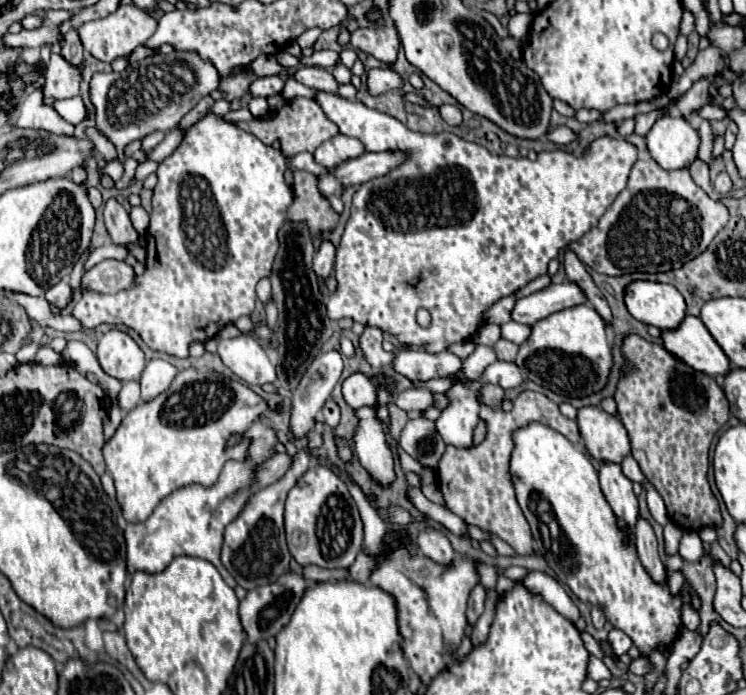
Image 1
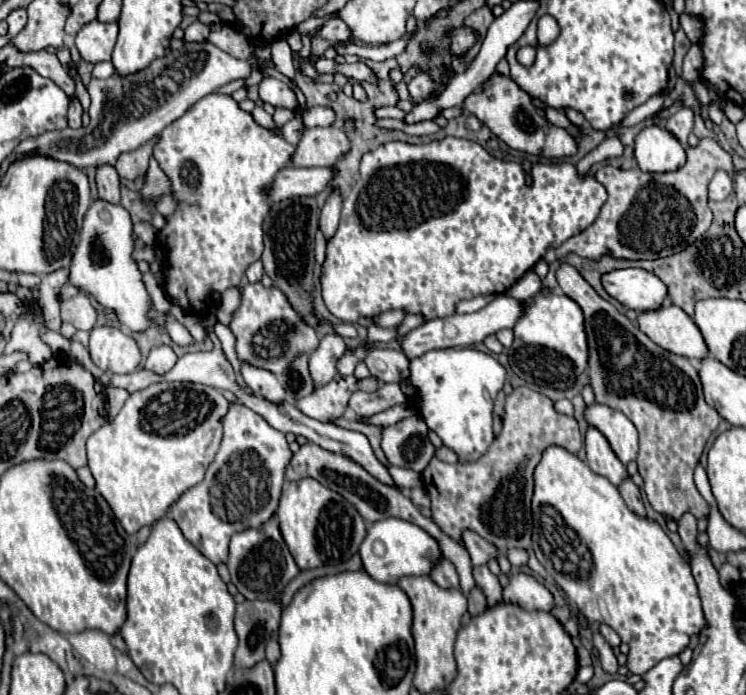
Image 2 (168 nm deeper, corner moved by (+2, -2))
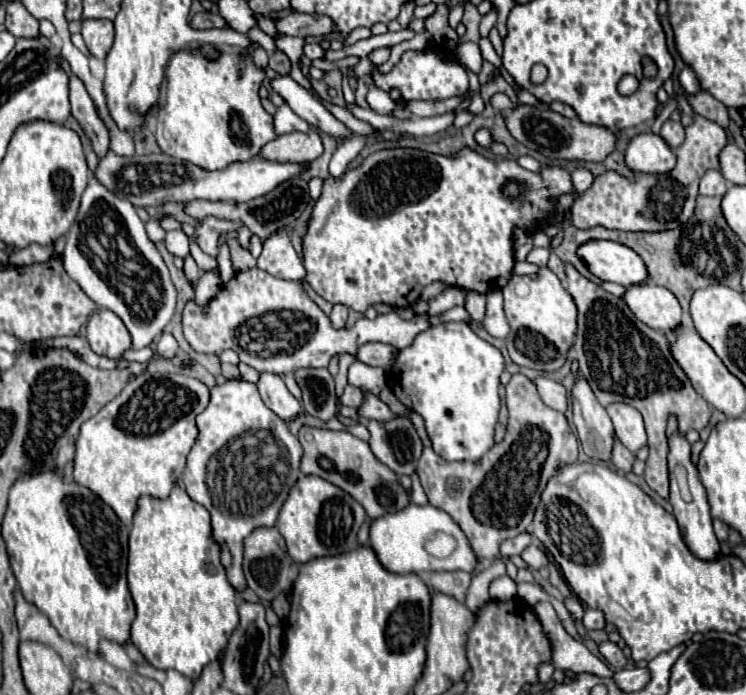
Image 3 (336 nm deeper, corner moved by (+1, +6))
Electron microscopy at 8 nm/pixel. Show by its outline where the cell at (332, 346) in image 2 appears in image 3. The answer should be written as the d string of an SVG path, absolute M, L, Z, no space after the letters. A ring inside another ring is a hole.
M333 305L333 311L331 311L329 319L331 319L331 323L333 323L335 329L343 329L345 327L347 313L349 313L349 309L345 305Z

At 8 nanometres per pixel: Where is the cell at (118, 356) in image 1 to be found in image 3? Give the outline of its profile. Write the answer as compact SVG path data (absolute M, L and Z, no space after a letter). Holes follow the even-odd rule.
M101 309L89 317L87 341L97 355L105 355L109 359L119 359L131 349L131 335L125 323L107 309Z

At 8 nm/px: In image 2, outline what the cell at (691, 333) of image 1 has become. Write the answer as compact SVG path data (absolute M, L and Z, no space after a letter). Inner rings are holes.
M662 305L648 313L638 313L638 327L662 349L690 357L704 359L708 347L696 323L676 305Z

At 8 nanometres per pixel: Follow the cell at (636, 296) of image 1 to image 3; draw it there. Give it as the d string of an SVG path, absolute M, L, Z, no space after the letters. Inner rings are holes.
M589 241L577 249L589 271L601 281L619 283L625 289L649 279L647 265L629 247L613 241Z

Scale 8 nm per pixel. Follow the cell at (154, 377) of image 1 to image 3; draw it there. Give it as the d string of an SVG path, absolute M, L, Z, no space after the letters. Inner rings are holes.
M163 333L163 335L159 337L159 341L157 341L157 353L159 353L161 357L171 359L171 357L175 357L177 349L179 349L179 345L177 345L177 341L175 341L175 337L173 337L171 333Z

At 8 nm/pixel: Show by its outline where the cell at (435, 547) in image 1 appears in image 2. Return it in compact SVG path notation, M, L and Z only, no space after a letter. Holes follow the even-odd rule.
M440 557L436 563L434 563L434 569L430 573L430 579L440 585L442 589L460 589L460 581L458 581L458 573L454 569L454 565Z

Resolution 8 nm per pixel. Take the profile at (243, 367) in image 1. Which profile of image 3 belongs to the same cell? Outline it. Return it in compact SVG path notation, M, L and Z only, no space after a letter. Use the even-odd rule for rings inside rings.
M261 373L259 381L257 381L257 387L259 387L259 393L261 393L265 405L271 411L275 411L281 419L293 421L297 417L297 413L301 411L299 401L289 393L281 375Z

